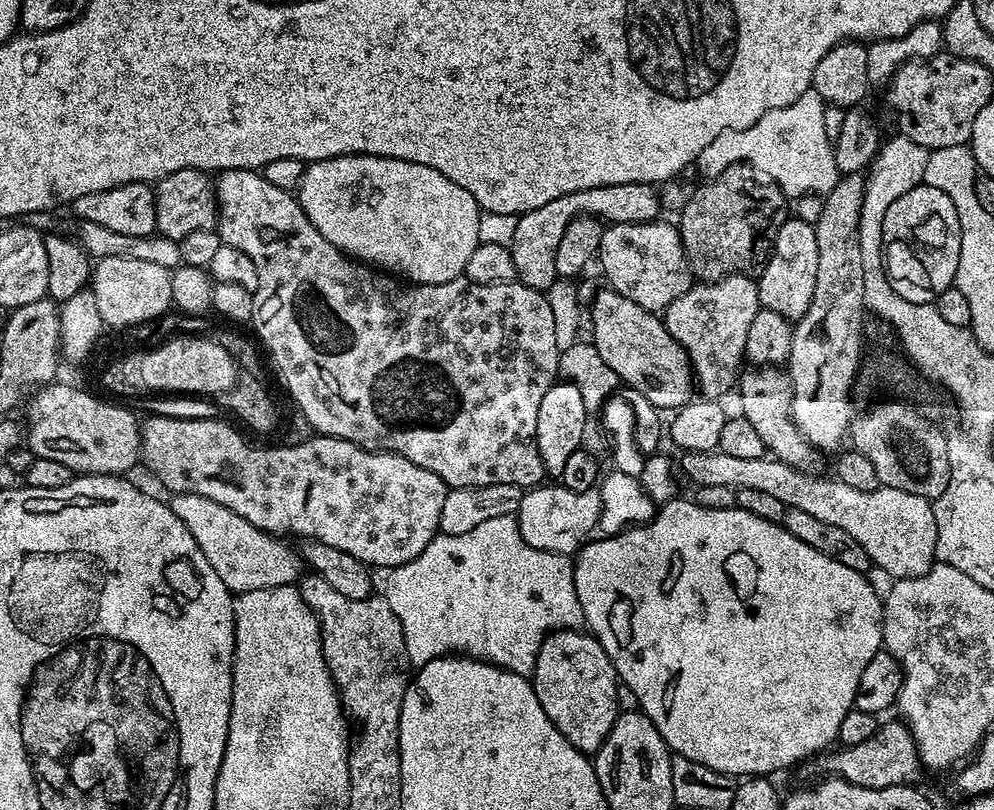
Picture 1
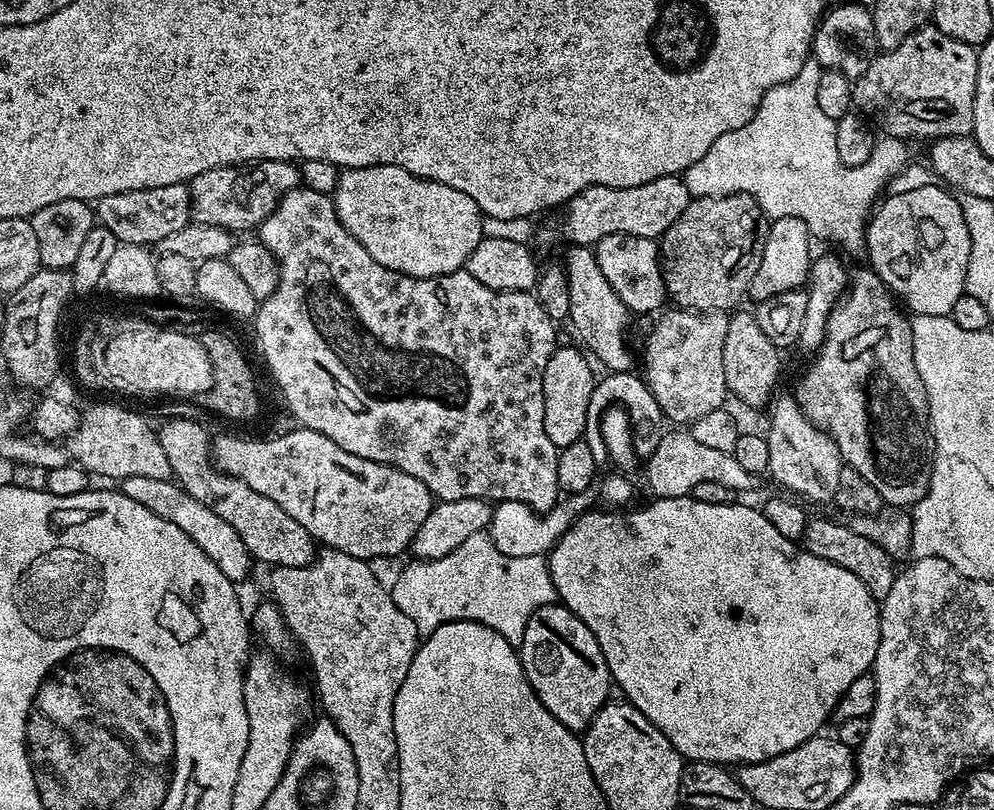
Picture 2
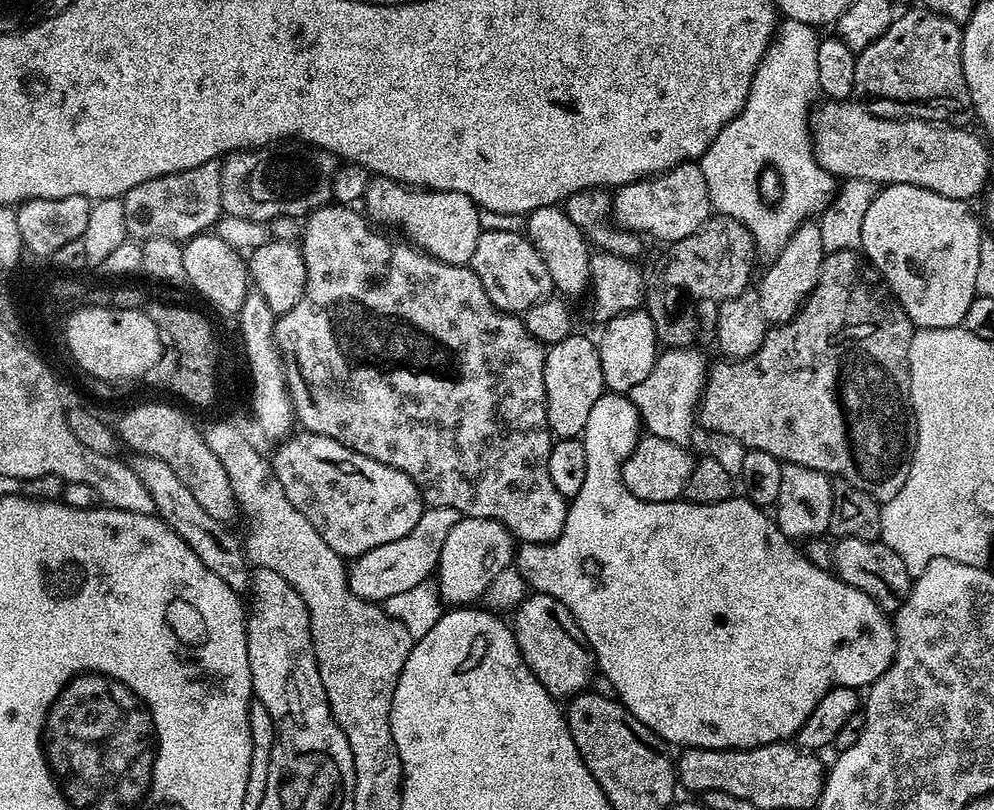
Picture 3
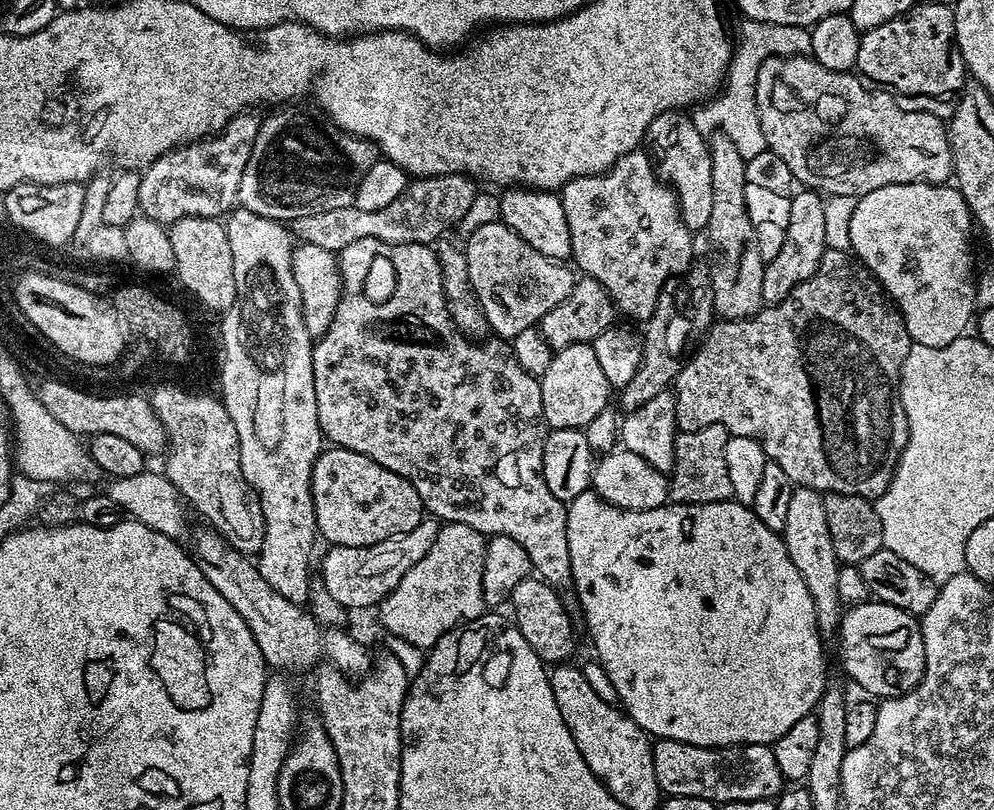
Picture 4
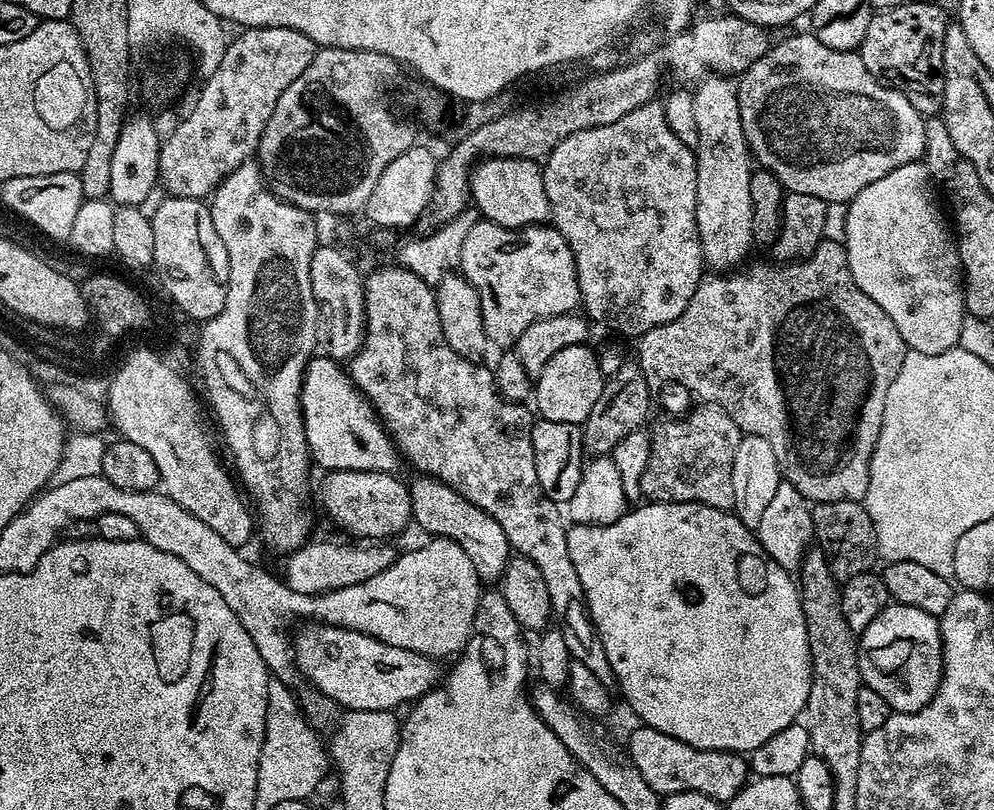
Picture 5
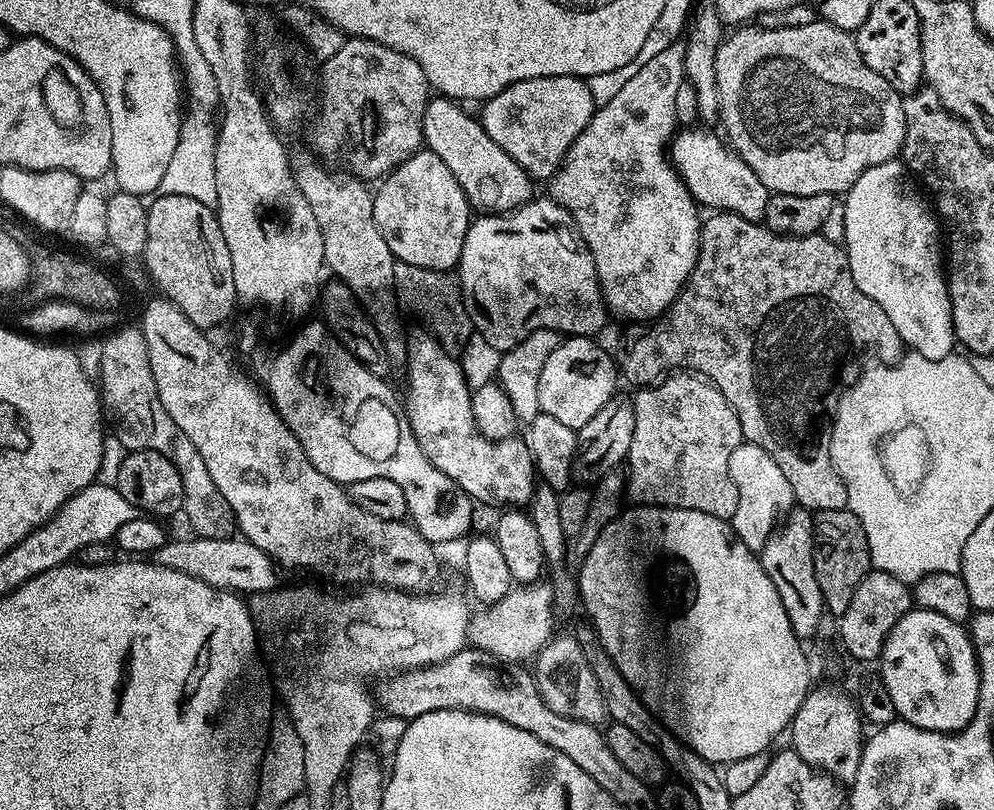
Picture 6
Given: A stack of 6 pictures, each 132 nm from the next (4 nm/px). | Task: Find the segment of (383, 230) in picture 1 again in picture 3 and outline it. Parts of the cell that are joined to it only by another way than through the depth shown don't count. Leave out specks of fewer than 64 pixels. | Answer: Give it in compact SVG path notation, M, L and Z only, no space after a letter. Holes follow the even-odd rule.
M372 178L364 192L362 208L377 225L393 224L401 228L415 247L434 259L447 264L471 265L474 246L478 246L482 231L481 209L466 194L417 190L398 180Z

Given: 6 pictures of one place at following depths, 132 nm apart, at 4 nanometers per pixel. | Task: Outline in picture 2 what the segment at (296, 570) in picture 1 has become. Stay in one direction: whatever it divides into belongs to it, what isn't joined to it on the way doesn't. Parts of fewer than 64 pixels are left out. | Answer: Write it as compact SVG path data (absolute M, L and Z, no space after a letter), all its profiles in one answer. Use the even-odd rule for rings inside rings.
M135 476L119 481L118 488L126 494L126 498L134 498L134 502L146 506L146 510L166 518L166 522L174 522L174 526L178 526L182 534L189 536L194 546L198 546L198 550L202 550L202 554L206 554L206 558L210 558L210 562L214 562L214 566L218 566L218 570L222 570L226 578L234 582L241 582L240 580L247 578L250 557L242 538L238 538L238 534L234 531L234 526L218 518L218 514L214 514L210 506L202 506L198 498L190 498L190 494L186 494L184 487L176 483L175 479Z

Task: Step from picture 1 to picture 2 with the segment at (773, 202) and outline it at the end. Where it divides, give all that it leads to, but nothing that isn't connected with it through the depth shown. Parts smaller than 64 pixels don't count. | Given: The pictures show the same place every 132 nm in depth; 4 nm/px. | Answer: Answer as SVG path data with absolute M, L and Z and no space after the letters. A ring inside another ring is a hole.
M737 192L734 195L726 195L722 197L716 196L698 196L689 199L686 210L679 215L678 221L674 222L668 231L664 232L660 238L660 254L661 254L661 268L663 269L663 280L665 293L667 297L672 300L679 309L685 311L697 312L728 312L735 309L737 304L748 293L748 288L752 285L754 274L757 273L764 259L765 242L768 237L768 225L764 212L758 206L752 196L745 192Z

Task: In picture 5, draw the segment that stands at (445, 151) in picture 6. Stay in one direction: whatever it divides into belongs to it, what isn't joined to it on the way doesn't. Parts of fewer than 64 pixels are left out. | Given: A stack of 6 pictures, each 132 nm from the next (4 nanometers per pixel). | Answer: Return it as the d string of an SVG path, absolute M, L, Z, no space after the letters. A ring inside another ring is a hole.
M489 156L473 167L471 182L471 203L480 211L481 217L491 224L503 228L525 228L549 219L544 173L537 161Z

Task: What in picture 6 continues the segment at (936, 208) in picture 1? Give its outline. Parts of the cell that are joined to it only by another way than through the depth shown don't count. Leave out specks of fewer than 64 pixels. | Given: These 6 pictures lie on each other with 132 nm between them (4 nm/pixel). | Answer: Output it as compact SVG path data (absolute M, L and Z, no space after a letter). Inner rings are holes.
M894 159L870 166L870 170L866 170L862 178L848 189L842 203L845 206L845 238L842 244L848 253L850 274L854 274L858 290L862 290L866 298L874 298L874 302L886 310L894 330L898 330L911 351L931 360L953 355L952 344L957 343L957 338L952 325L946 268L942 263L942 224L925 193L914 183L903 163Z

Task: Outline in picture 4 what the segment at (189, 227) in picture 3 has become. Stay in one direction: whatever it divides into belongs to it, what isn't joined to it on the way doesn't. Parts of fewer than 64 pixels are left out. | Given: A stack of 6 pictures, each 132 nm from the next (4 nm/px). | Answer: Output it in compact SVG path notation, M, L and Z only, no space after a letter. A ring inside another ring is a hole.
M252 110L239 112L216 135L175 148L143 169L138 186L139 215L165 226L182 218L227 217L237 207L238 186L242 186L242 173L258 138L262 120L256 115Z

